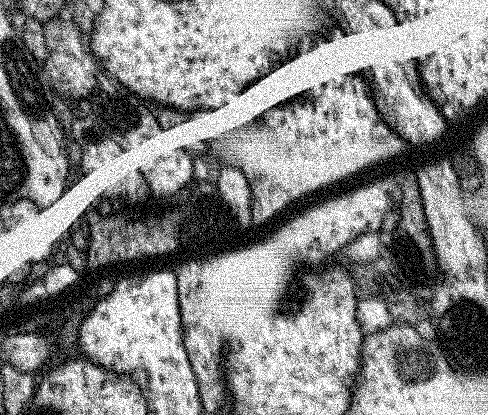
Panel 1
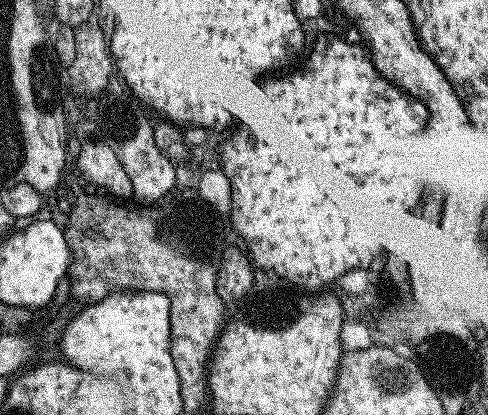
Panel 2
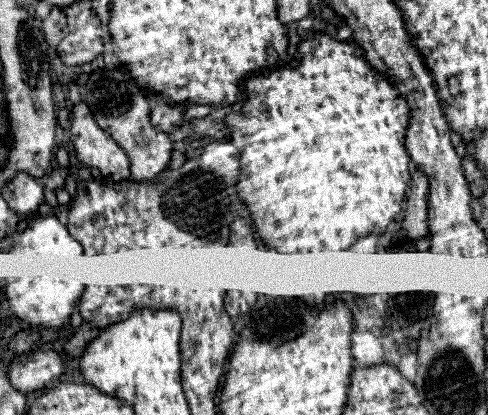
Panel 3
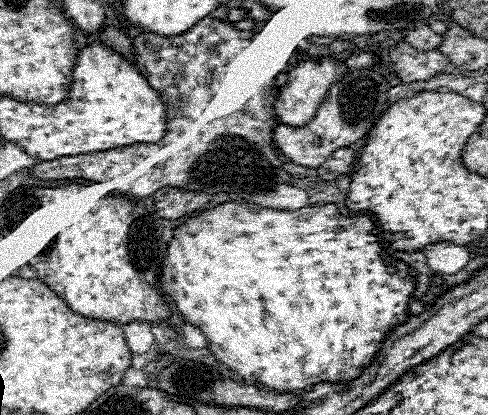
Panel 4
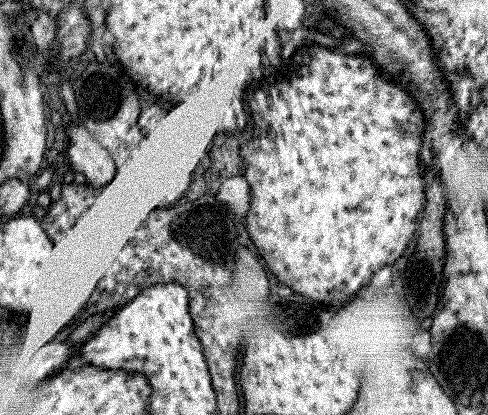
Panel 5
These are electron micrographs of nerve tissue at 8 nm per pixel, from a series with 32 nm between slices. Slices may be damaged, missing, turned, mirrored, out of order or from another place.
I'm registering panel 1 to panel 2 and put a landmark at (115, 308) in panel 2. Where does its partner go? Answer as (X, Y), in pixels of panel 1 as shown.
(126, 298)

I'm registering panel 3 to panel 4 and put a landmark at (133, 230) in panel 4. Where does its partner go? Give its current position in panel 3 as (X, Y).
(266, 334)

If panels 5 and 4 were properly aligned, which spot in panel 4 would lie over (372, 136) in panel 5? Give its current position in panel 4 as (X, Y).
(335, 329)

